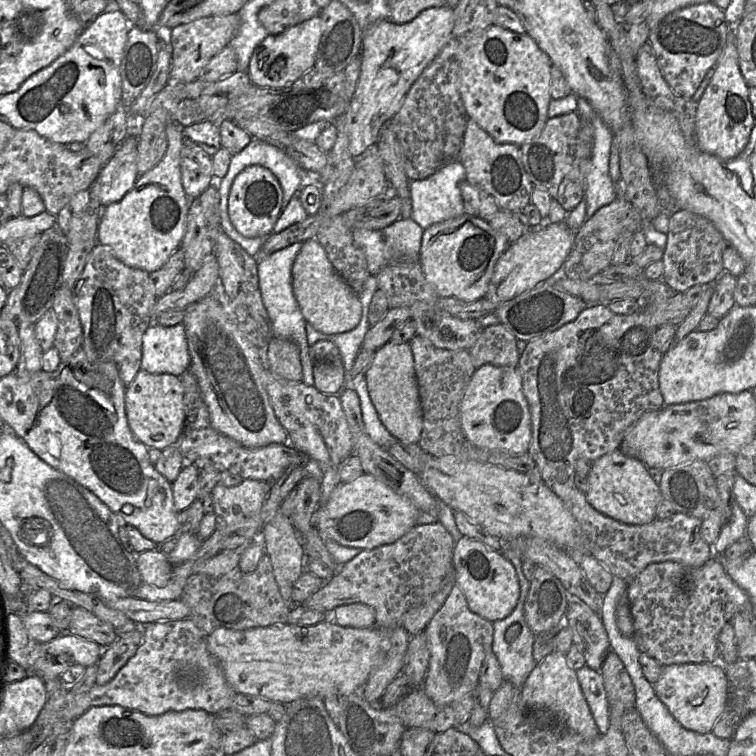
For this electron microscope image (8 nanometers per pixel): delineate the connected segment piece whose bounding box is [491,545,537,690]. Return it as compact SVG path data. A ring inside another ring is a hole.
M505 545L500 552L512 563L515 567L517 578L520 587L520 597L514 610L505 618L500 620L495 620L492 622L493 626L493 641L491 646L491 652L497 657L501 671L503 675L503 680L512 683L515 689L520 690L521 686L525 682L526 678L530 672L537 666L537 663L533 659L533 643L535 641L536 635L531 631L524 619L524 603L528 595L530 581L524 576L522 572L522 561L521 556L511 549L508 549ZM513 624L520 624L521 630L516 636L516 638L509 642L505 638L505 633L508 628Z

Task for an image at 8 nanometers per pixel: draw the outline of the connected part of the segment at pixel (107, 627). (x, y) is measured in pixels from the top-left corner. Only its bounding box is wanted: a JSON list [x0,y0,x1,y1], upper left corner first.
[66,607,119,649]

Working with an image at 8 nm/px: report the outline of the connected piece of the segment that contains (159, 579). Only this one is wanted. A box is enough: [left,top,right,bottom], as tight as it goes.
[137,549,172,587]

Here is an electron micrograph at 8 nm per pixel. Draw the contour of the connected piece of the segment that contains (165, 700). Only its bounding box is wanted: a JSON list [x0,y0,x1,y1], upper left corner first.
[29,619,243,736]

